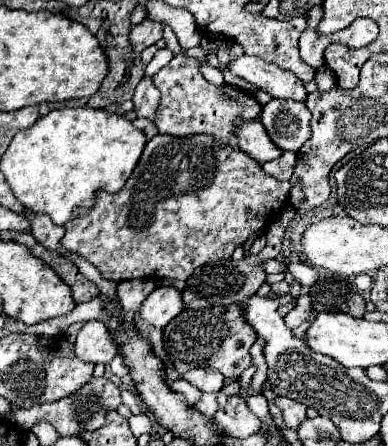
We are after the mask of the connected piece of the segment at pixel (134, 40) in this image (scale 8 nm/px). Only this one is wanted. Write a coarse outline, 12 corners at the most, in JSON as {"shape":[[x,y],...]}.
{"shape":[[143,20],[131,28],[133,54],[155,44],[163,34],[159,22]]}

